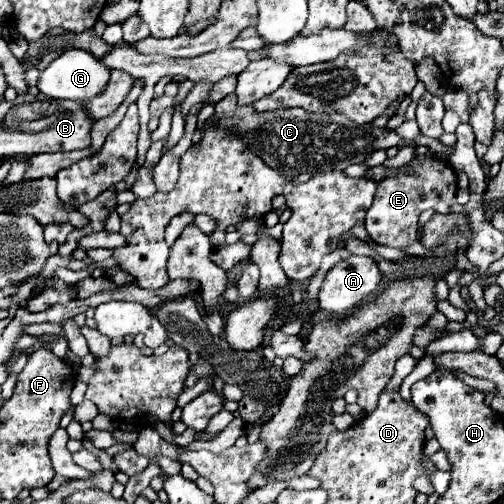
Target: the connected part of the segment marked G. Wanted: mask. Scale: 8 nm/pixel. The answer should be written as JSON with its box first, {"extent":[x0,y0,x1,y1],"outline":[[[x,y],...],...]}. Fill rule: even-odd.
{"extent":[39,50,111,100],"outline":[[[65,50],[59,58],[55,58],[43,72],[39,78],[39,90],[41,94],[49,96],[49,98],[67,98],[67,100],[93,100],[95,96],[99,96],[107,82],[109,82],[109,74],[111,70],[99,60],[95,58],[91,52],[85,50]]]}

